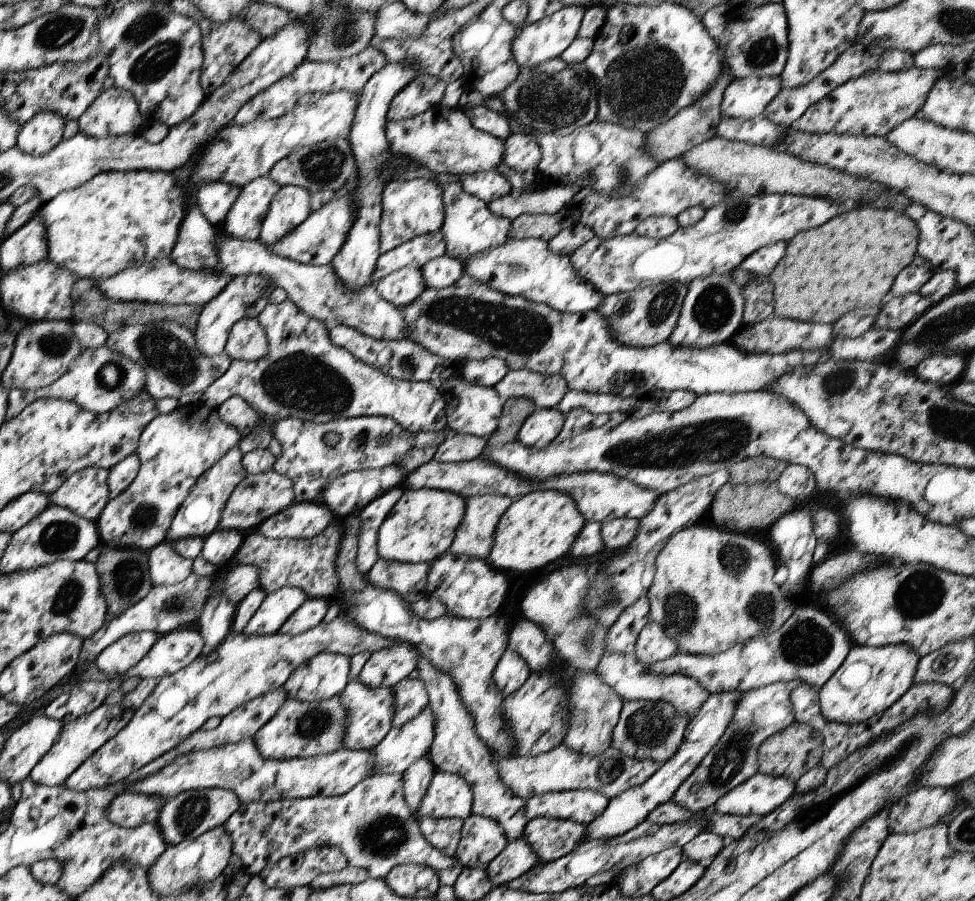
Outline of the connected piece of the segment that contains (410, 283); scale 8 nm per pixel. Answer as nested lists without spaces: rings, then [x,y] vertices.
[[[409,267],[384,276],[373,285],[380,298],[400,308],[414,302],[427,288],[420,269]]]

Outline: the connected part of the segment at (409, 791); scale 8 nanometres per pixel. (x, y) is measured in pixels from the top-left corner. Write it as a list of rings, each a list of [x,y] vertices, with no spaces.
[[[424,756],[414,764],[410,764],[402,774],[404,799],[408,802],[410,810],[412,810],[412,816],[418,817],[418,806],[420,806],[422,798],[426,796],[428,784],[430,784],[435,772],[436,769],[433,763],[428,756]]]

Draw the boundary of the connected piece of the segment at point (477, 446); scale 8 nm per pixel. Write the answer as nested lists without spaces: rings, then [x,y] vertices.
[[[452,433],[440,446],[432,460],[436,462],[458,463],[481,457],[488,438]]]

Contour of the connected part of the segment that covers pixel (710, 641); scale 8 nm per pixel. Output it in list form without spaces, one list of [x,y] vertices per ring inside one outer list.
[[[687,525],[670,536],[656,556],[656,571],[646,593],[650,606],[649,621],[658,624],[667,636],[678,642],[678,653],[720,654],[728,648],[742,646],[752,638],[771,636],[792,616],[796,602],[786,596],[772,578],[776,574],[776,560],[767,546],[748,538],[744,533],[719,527]]]

